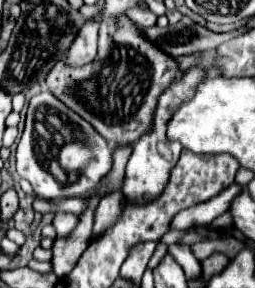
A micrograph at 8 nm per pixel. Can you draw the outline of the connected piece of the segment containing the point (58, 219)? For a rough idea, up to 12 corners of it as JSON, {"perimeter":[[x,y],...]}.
{"perimeter":[[59,211],[53,219],[59,237],[77,225],[77,215]]}

